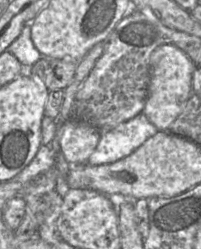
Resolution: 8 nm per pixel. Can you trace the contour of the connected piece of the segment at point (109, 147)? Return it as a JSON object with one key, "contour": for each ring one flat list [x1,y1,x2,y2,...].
{"contour":[[141,112,110,130,101,131,99,142,86,164,99,166,124,159,158,131]]}

